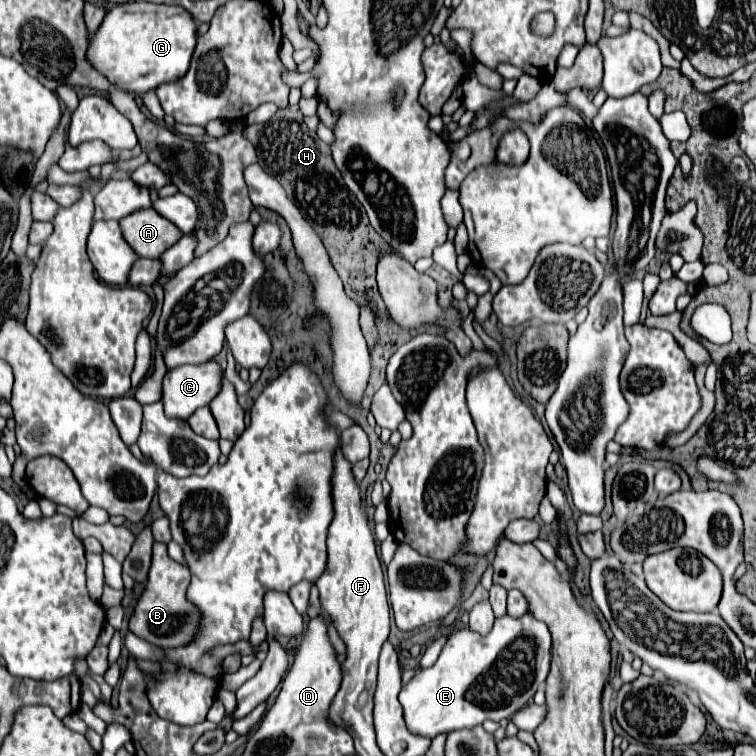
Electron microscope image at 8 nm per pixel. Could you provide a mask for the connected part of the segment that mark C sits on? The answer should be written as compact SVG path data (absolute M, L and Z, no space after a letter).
M218 361L202 365L180 365L164 377L164 411L168 417L188 419L190 413L208 405L224 381L224 369Z

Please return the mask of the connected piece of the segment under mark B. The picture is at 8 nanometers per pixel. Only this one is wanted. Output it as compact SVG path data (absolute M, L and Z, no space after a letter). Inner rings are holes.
M154 543L148 583L144 585L142 597L138 599L136 609L130 617L128 623L130 631L140 639L162 649L176 649L194 641L196 633L200 631L202 615L198 613L198 607L194 607L194 603L188 601L186 597L188 585L190 585L190 569L168 557L166 543Z

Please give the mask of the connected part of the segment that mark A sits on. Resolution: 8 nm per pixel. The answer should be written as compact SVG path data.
M154 207L140 209L140 213L130 213L120 221L124 239L140 257L160 257L168 247L172 247L184 233L166 221Z

